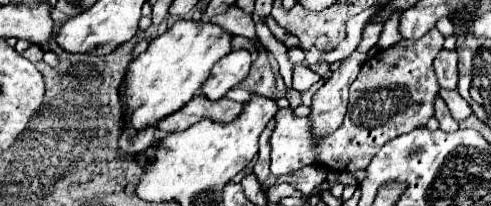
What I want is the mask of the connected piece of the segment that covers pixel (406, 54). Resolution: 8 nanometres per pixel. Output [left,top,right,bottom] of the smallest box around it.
[271,27,443,177]

